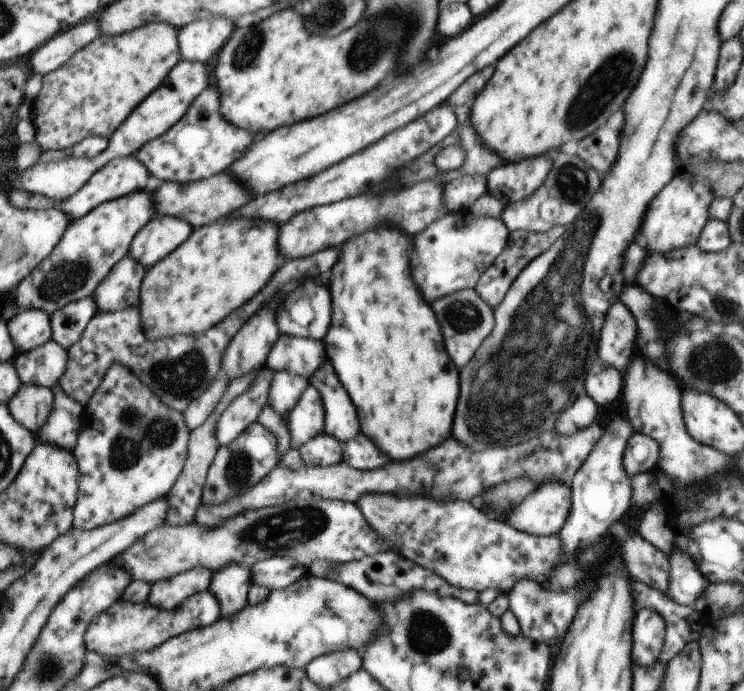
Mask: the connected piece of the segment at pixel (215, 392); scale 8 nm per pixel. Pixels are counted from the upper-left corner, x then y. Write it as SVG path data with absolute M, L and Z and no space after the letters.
M221 375L215 381L212 381L196 400L188 405L183 415L190 432L202 426L215 411L216 405L226 392L229 382L230 380L226 376Z

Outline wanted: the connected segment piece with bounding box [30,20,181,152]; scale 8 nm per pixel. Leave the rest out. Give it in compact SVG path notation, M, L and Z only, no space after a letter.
M161 20L146 23L143 27L136 30L121 34L118 37L109 37L108 35L99 34L92 42L89 42L84 48L76 51L72 58L57 68L54 72L42 77L41 89L38 96L31 100L32 110L30 121L35 126L36 138L35 142L41 148L42 152L46 150L68 150L71 146L78 144L81 140L88 137L104 137L109 139L110 135L128 118L128 115L153 91L162 86L166 80L168 73L179 63L181 52L179 49L177 29L171 24L163 23Z

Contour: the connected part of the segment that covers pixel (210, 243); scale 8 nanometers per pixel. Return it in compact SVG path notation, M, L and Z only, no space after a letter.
M228 216L211 225L193 230L174 252L145 272L139 294L140 324L147 339L157 341L178 335L199 335L216 326L245 302L254 298L266 286L285 260L277 246L279 227L260 218Z

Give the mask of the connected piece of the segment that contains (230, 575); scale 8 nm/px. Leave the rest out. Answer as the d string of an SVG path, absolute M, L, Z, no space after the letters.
M228 565L216 571L211 578L209 591L218 599L221 618L227 619L240 612L248 600L252 570L244 565Z

